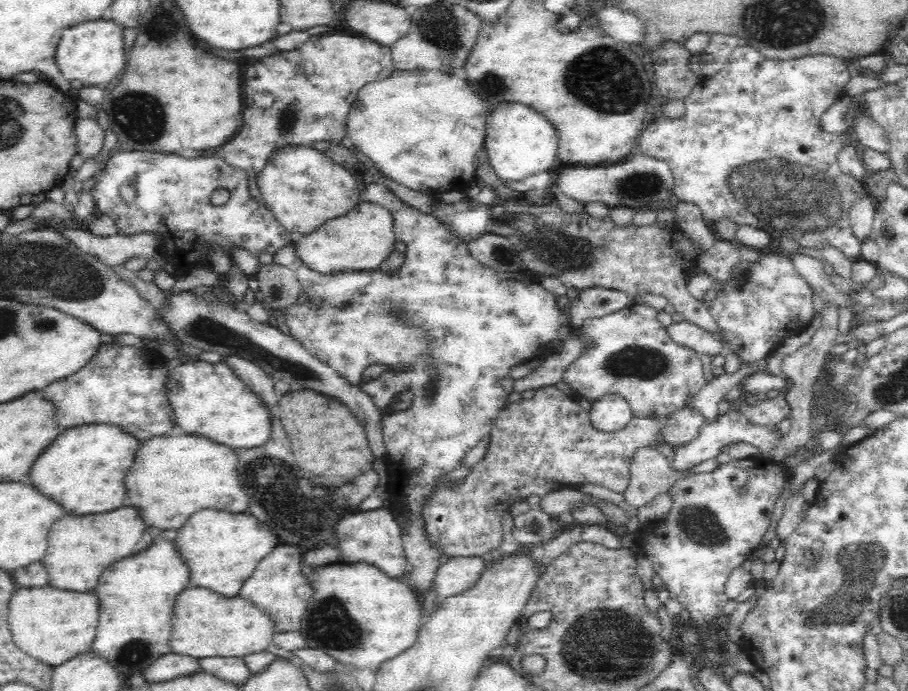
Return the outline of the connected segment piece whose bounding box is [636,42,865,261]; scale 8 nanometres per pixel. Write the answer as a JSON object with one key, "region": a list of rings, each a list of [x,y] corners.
{"region":[[[743,42],[740,45],[736,45],[729,52],[728,60],[722,65],[720,72],[708,77],[706,80],[703,78],[700,79],[699,83],[694,86],[694,90],[690,92],[690,96],[684,101],[686,107],[684,118],[670,120],[660,115],[660,118],[651,122],[639,135],[636,151],[648,156],[654,156],[654,158],[668,163],[671,173],[674,176],[675,184],[673,193],[679,200],[683,200],[683,202],[694,202],[698,204],[703,218],[709,225],[715,226],[719,219],[730,219],[738,226],[750,224],[751,226],[768,230],[772,236],[772,242],[768,244],[768,249],[778,248],[779,242],[777,239],[788,237],[802,247],[815,250],[824,248],[824,246],[834,246],[855,261],[861,258],[863,242],[854,235],[855,233],[849,224],[848,214],[852,204],[865,194],[865,188],[862,188],[863,182],[847,176],[838,166],[835,154],[843,145],[840,135],[822,132],[818,125],[820,115],[832,106],[836,96],[846,94],[846,86],[850,81],[852,79],[846,67],[846,61],[837,56],[817,54],[796,57],[790,60],[766,60],[759,53],[759,50],[754,50],[752,46]]]}

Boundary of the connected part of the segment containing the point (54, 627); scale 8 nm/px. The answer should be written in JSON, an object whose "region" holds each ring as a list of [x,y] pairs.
{"region":[[[49,585],[16,588],[8,603],[7,621],[13,644],[24,655],[52,669],[90,651],[98,619],[97,598],[92,591],[62,591]]]}

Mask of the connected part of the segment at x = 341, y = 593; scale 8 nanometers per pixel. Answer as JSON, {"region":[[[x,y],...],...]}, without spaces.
{"region":[[[334,564],[334,566],[326,566],[326,568],[324,568],[324,566],[318,566],[316,570],[313,570],[310,578],[310,585],[313,593],[305,608],[300,630],[301,635],[305,640],[306,647],[322,649],[326,654],[332,657],[334,661],[341,662],[344,665],[352,664],[352,666],[358,670],[369,669],[370,671],[376,672],[381,668],[384,661],[399,656],[401,652],[410,648],[412,643],[416,640],[418,629],[421,626],[421,623],[419,622],[421,613],[420,598],[418,598],[417,594],[415,594],[405,583],[403,578],[390,578],[390,580],[388,580],[388,576],[386,576],[379,568],[374,566],[368,568],[368,564],[354,564],[354,566],[348,566],[348,564]]]}

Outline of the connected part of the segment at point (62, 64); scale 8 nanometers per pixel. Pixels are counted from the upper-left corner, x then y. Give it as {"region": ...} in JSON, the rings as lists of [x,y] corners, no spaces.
{"region":[[[102,17],[98,20],[87,20],[86,22],[76,24],[68,30],[64,30],[62,38],[58,41],[56,46],[56,64],[60,68],[61,74],[68,80],[80,80],[83,85],[94,85],[105,88],[107,84],[112,82],[112,79],[117,75],[121,74],[122,66],[126,68],[126,64],[122,64],[122,28],[116,26],[112,20],[102,20]]]}

